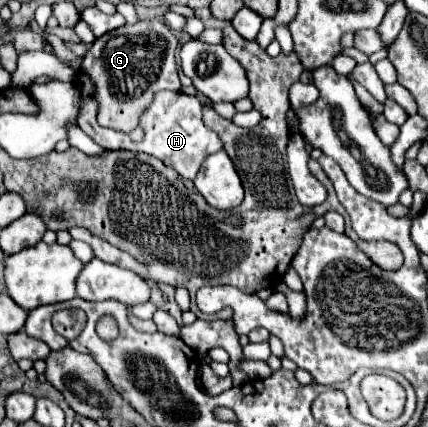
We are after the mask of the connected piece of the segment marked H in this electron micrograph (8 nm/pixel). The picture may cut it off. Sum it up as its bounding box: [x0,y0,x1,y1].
[76,72,222,180]

